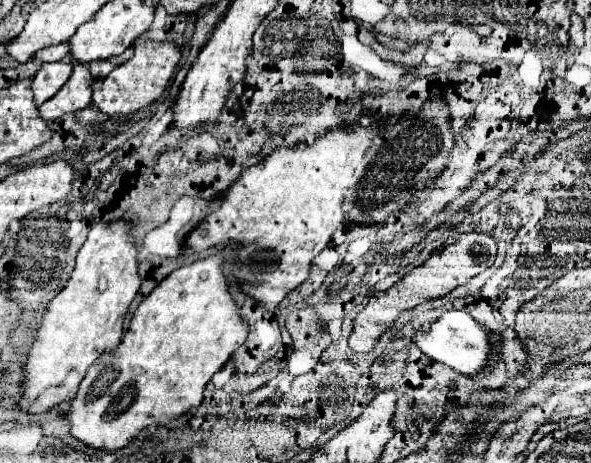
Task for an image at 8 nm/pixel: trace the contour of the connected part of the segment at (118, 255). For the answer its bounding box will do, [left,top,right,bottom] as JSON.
[15,220,141,414]

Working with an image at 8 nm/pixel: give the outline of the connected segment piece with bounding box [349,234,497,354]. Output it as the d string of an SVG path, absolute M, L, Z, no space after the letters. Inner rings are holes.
M459 234L459 240L449 242L441 252L435 252L429 256L429 260L423 266L413 268L399 284L389 288L387 292L373 294L369 304L363 308L363 312L355 318L355 328L349 338L349 346L355 352L371 352L387 330L393 328L395 320L405 312L415 308L417 304L423 304L431 298L443 298L451 294L457 286L467 284L471 278L485 272L489 266L493 266L497 256L497 242L491 238L491 234Z

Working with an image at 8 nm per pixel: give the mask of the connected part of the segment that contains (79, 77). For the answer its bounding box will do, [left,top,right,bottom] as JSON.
[39,64,93,122]

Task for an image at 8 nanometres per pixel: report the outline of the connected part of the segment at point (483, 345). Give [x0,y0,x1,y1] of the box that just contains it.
[415,310,491,376]

